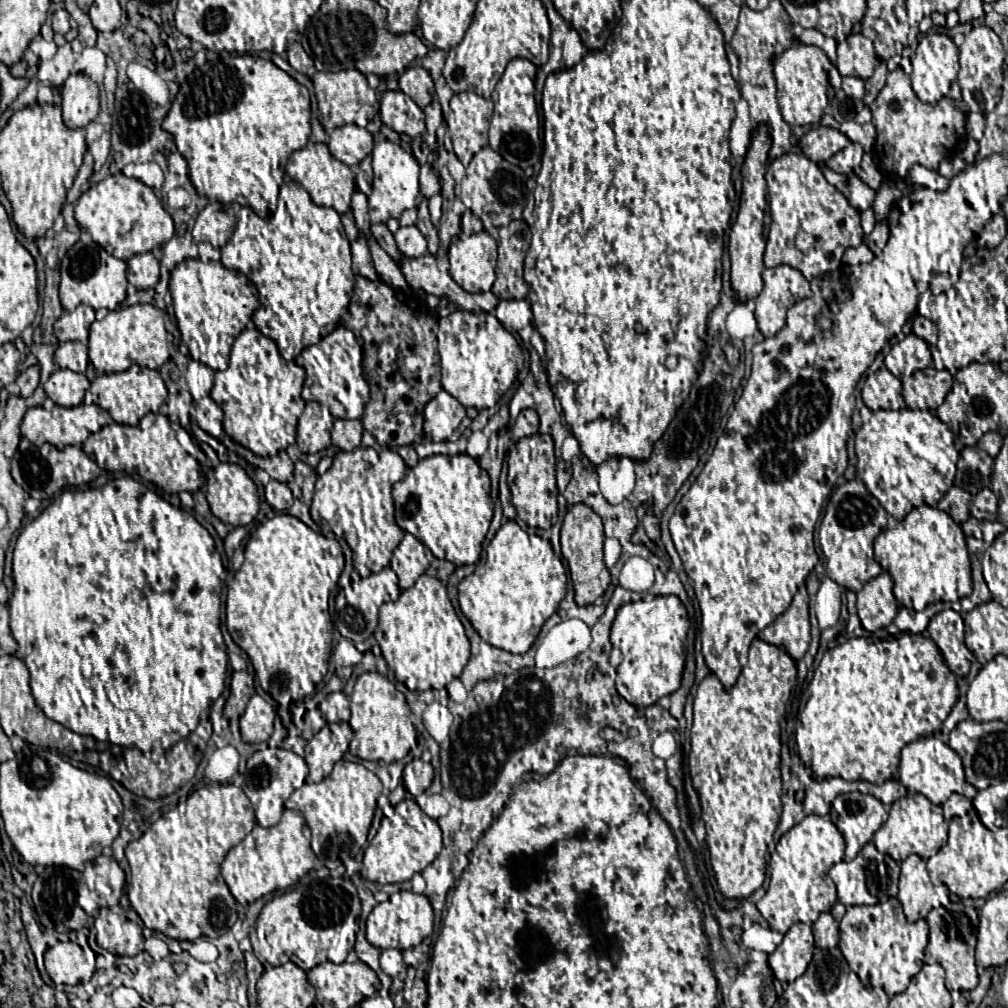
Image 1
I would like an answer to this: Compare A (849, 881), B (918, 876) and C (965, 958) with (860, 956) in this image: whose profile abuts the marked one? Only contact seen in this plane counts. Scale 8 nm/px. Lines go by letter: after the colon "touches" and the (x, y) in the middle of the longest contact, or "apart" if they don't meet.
A: touches (870, 904)
B: touches (905, 914)
C: touches (927, 940)

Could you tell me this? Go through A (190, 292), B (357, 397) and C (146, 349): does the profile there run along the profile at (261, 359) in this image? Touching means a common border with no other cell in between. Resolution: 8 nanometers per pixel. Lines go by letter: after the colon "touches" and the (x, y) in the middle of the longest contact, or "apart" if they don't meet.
A: touches (230, 351)
B: touches (304, 379)
C: apart

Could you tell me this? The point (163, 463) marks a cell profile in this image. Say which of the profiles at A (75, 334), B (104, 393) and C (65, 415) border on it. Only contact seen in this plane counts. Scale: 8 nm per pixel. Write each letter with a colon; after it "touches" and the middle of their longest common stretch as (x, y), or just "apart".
A: apart
B: touches (131, 424)
C: touches (97, 431)

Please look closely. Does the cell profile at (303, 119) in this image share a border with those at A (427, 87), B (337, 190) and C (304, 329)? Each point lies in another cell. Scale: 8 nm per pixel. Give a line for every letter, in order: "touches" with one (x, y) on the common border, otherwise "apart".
A: apart
B: touches (289, 156)
C: touches (256, 212)

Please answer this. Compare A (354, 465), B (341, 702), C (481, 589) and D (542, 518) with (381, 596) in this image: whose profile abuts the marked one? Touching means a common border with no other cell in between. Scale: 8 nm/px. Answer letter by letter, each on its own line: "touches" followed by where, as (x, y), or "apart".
A: touches (375, 572)
B: apart
C: apart
D: apart

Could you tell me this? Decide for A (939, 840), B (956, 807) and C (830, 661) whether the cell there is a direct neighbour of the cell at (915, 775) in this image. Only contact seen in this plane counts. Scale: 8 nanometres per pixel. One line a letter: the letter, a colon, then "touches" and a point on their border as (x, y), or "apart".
A: touches (926, 798)
B: touches (958, 793)
C: touches (907, 744)

